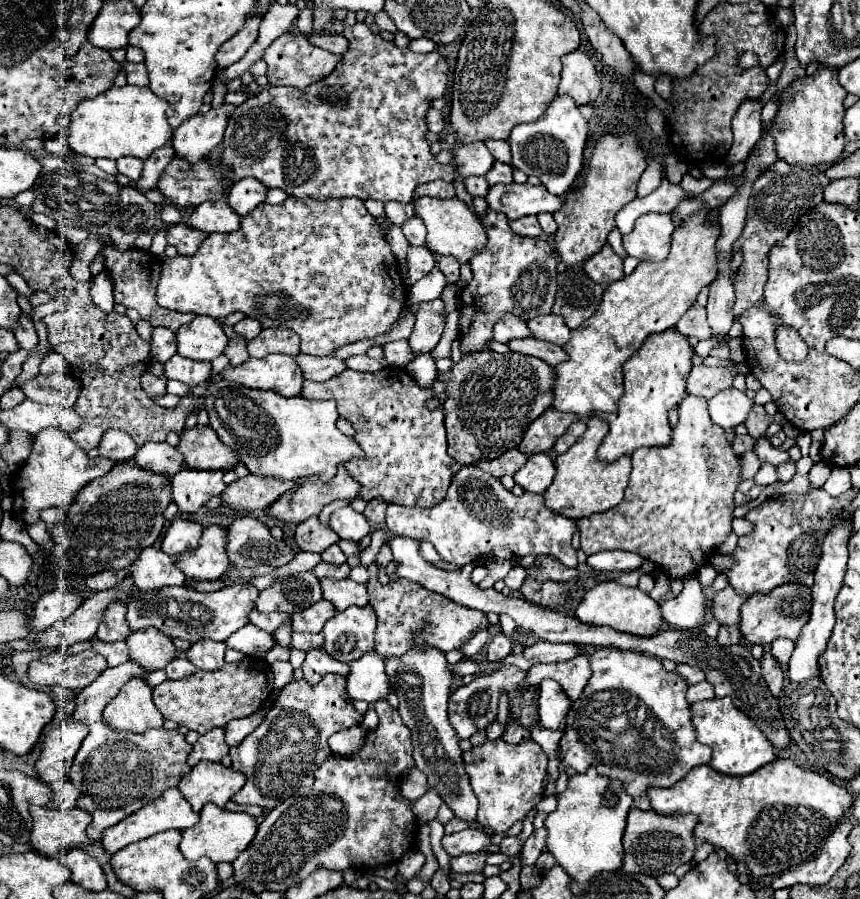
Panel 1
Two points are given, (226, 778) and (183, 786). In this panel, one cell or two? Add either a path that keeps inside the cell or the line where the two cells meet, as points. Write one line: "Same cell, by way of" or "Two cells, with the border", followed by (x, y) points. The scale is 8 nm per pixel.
Same cell, by way of (205, 780)

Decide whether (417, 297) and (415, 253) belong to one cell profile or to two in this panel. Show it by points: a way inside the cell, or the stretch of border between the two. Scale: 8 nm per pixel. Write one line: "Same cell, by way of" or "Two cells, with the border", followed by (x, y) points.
Two cells, with the border (407, 287), (413, 286), (431, 272), (431, 269), (435, 266), (434, 256)

